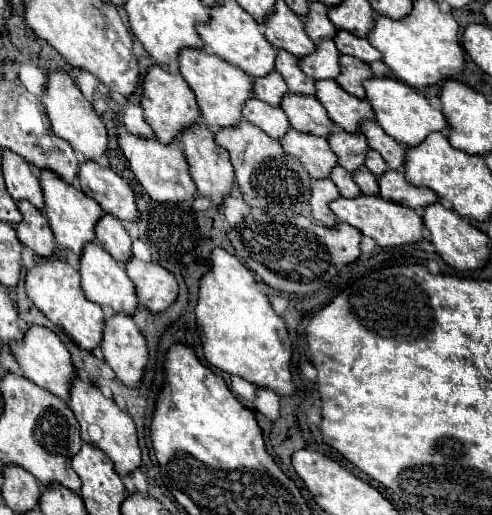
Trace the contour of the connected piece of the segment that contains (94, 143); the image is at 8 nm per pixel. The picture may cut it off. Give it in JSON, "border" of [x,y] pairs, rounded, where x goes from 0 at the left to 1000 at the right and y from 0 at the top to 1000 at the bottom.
{"border":[[[100,134],[91,146],[96,146],[96,165],[91,165],[91,177],[83,181],[83,200],[96,212],[108,258],[132,270],[173,309],[205,305],[217,289],[217,250],[209,235],[197,227],[197,219],[189,216],[189,204],[173,192],[173,184],[148,161],[140,142],[120,134]]]}

